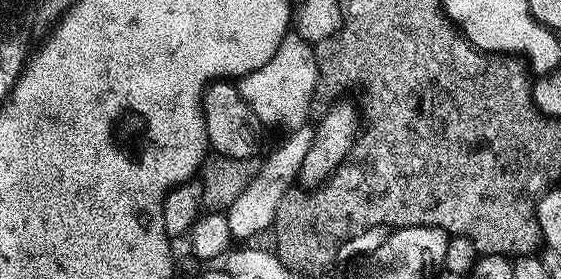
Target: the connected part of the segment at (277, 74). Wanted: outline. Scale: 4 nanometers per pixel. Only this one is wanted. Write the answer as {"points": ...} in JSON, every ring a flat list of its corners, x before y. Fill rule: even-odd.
{"points":[[297,32,284,36,270,61,263,64,250,75,243,77,238,84,243,100,251,115,268,126,280,126,285,131,296,131,306,123,306,116,312,102,312,96,319,86,319,72,315,47]]}

